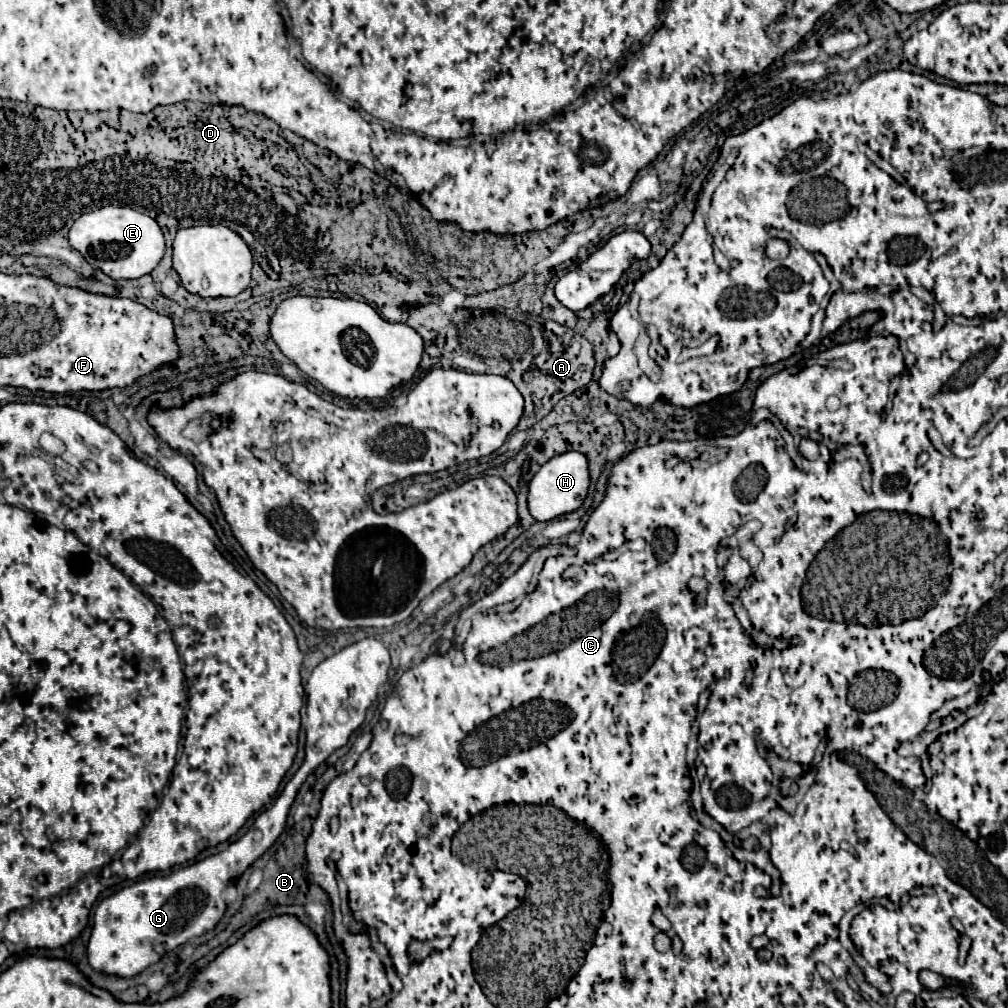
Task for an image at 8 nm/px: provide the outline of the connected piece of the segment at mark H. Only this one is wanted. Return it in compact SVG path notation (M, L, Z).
M568 451L558 457L552 457L548 463L540 467L540 471L530 481L528 493L528 507L536 521L550 521L564 513L576 511L582 507L590 487L590 473L588 473L588 459L580 451Z

